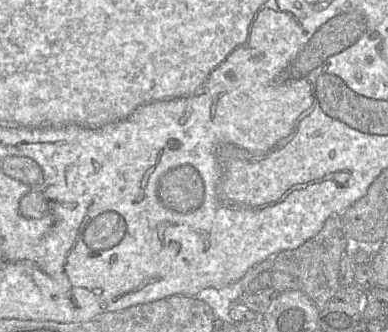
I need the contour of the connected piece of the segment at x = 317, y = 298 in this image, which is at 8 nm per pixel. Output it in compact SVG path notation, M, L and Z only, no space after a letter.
M331 216L325 221L321 230L300 247L275 254L271 259L271 270L283 271L295 276L298 280L298 289L321 309L340 288L339 269L347 241L339 217Z

